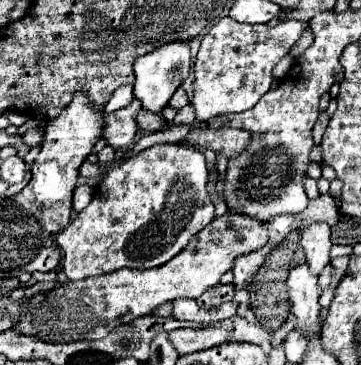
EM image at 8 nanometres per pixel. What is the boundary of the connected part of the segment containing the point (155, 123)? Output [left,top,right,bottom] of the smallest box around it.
[138,110,168,132]

